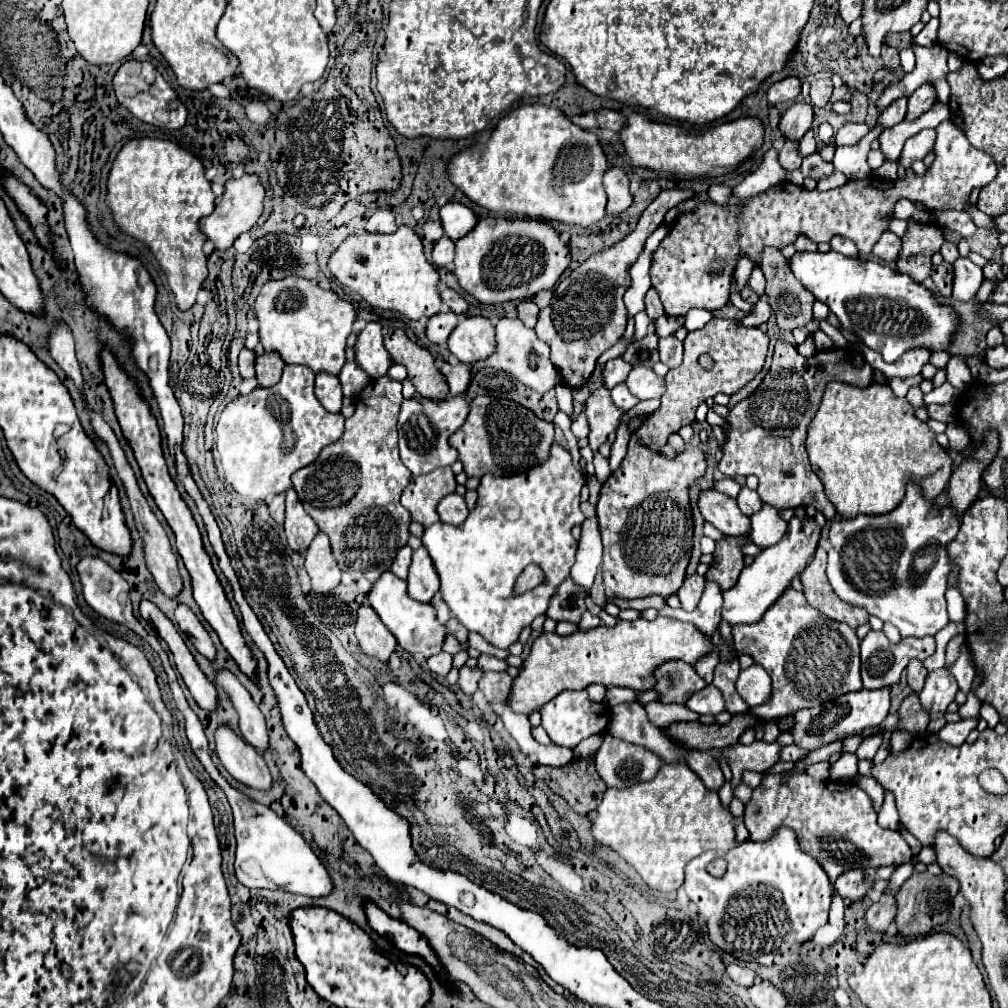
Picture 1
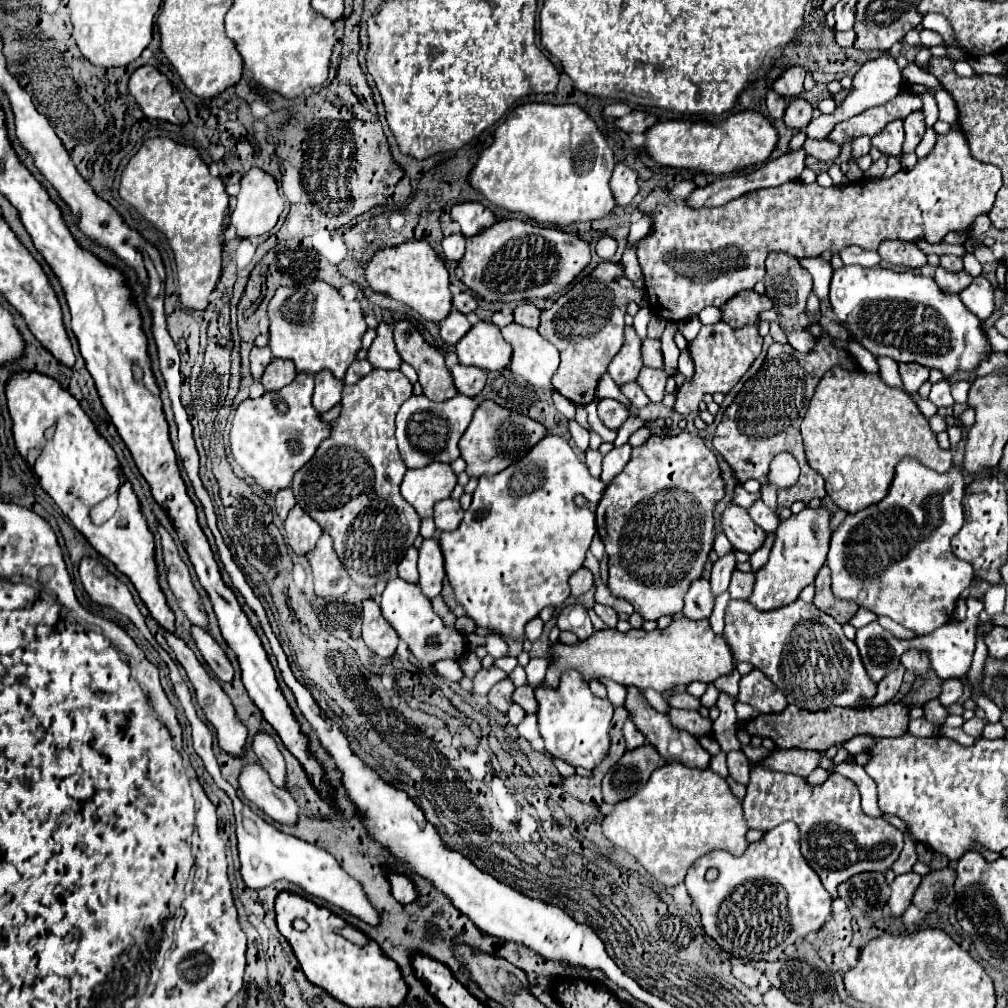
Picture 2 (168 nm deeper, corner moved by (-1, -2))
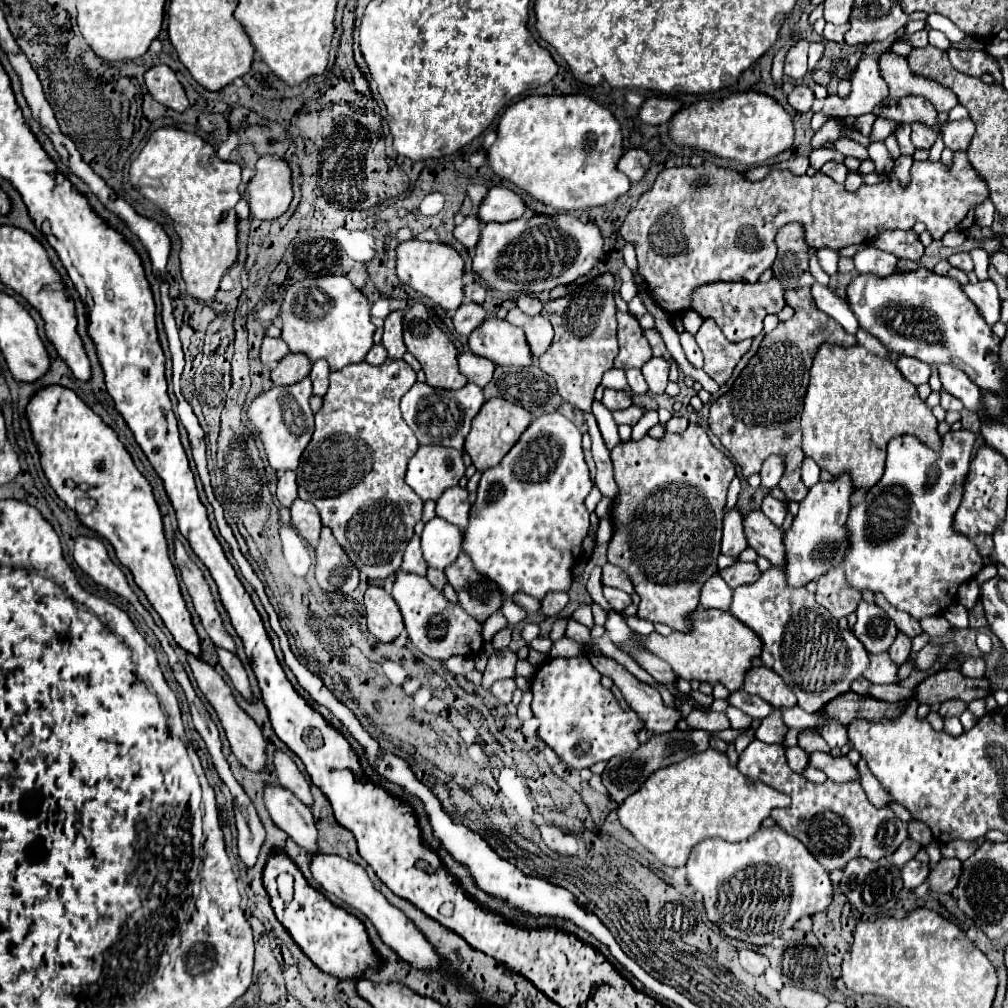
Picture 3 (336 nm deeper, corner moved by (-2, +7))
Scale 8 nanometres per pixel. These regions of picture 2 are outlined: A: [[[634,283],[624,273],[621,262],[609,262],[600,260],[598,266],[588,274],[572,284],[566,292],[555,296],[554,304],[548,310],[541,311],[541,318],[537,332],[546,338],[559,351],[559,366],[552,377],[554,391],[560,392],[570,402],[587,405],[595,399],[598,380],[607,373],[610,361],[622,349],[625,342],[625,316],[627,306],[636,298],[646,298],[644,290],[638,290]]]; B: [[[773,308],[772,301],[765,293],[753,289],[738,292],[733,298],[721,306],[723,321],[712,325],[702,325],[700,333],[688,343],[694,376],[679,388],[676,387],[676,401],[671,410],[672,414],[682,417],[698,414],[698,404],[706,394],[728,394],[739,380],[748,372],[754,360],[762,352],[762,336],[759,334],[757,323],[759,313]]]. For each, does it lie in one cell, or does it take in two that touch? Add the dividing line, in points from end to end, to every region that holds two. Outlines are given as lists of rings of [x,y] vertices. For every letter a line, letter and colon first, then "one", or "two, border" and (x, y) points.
A: one
B: two, border (722, 321), (727, 322), (734, 328), (748, 323), (756, 325)

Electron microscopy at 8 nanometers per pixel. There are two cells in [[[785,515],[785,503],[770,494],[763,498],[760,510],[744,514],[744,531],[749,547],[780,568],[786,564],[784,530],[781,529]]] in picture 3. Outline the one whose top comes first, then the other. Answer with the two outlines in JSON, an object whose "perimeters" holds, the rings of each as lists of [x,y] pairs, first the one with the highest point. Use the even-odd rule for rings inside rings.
{"perimeters":[[[[769,494],[763,498],[760,510],[775,526],[782,527],[785,515],[787,515],[787,507],[785,507],[784,502],[777,500],[775,496]]],[[[761,510],[744,514],[744,531],[749,547],[760,557],[768,559],[774,567],[782,568],[786,564],[784,530],[775,526]]]]}

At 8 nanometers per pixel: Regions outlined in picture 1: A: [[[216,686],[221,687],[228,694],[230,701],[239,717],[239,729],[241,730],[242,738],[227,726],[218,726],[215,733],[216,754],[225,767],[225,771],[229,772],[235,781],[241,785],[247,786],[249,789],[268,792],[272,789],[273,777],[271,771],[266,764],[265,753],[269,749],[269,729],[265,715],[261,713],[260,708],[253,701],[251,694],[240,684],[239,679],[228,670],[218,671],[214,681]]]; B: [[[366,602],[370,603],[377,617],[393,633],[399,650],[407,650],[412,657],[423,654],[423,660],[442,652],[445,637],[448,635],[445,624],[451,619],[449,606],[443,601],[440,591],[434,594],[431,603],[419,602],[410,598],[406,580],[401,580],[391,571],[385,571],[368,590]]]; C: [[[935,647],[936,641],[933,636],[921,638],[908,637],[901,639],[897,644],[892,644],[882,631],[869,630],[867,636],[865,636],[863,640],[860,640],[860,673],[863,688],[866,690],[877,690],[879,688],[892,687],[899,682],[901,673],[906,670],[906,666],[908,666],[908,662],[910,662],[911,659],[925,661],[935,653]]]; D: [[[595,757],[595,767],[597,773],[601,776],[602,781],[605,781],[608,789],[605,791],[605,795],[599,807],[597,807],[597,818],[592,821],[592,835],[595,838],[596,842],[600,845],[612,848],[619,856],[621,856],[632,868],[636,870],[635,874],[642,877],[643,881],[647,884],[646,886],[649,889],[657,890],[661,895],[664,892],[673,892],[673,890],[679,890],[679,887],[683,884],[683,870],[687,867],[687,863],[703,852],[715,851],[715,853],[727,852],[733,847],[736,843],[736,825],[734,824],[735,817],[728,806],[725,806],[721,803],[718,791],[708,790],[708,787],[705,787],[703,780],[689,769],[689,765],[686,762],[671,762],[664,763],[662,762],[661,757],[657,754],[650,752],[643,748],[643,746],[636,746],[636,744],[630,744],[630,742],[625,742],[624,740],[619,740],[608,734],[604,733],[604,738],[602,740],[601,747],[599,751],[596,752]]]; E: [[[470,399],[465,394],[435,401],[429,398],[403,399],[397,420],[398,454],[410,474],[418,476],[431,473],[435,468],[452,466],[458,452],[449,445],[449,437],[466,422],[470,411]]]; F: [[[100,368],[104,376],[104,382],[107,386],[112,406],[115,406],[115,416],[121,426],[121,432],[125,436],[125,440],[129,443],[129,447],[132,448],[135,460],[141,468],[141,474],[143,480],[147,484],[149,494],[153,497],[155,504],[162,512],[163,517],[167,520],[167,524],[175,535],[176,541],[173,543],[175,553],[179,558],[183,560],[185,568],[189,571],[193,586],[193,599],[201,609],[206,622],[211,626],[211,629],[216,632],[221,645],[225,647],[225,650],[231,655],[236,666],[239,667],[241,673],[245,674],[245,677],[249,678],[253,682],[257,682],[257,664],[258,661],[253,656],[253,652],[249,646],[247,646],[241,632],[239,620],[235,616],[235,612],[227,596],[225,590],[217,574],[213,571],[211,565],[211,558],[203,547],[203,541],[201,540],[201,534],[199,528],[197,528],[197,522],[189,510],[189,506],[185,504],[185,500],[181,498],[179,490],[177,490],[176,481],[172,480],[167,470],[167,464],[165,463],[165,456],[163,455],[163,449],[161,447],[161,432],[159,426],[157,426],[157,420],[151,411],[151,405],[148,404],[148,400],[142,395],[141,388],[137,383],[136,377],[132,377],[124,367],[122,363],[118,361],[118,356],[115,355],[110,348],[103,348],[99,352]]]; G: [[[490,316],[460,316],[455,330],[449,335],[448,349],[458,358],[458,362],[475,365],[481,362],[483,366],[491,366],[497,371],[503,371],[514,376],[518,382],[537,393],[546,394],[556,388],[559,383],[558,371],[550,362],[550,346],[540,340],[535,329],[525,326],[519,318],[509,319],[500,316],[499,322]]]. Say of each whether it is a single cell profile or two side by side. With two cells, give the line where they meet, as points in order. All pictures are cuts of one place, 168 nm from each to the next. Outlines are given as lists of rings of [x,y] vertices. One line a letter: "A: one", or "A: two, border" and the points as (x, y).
A: two, border (241, 738), (253, 747), (264, 754)
B: two, border (431, 603), (435, 610), (436, 618), (444, 625)
C: one
D: two, border (664, 763), (650, 779), (626, 787), (608, 788)
E: one
F: one
G: two, border (495, 322), (496, 349), (485, 360)

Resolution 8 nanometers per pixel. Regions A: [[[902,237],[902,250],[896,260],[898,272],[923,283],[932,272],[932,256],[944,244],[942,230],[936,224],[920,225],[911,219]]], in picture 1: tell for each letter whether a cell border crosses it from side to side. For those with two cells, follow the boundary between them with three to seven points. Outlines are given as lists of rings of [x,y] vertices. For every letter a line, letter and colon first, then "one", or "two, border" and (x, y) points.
A: one

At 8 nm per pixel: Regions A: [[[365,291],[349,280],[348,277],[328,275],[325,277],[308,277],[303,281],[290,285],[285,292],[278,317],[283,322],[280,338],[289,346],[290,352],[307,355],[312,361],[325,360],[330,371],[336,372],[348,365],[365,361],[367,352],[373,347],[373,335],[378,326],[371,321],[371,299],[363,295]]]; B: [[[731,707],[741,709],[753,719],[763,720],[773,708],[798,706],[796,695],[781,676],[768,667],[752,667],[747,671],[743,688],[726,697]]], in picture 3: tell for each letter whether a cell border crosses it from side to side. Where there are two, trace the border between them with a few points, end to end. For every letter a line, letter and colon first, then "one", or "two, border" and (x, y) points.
A: one
B: two, border (742, 689), (765, 700), (773, 707)

